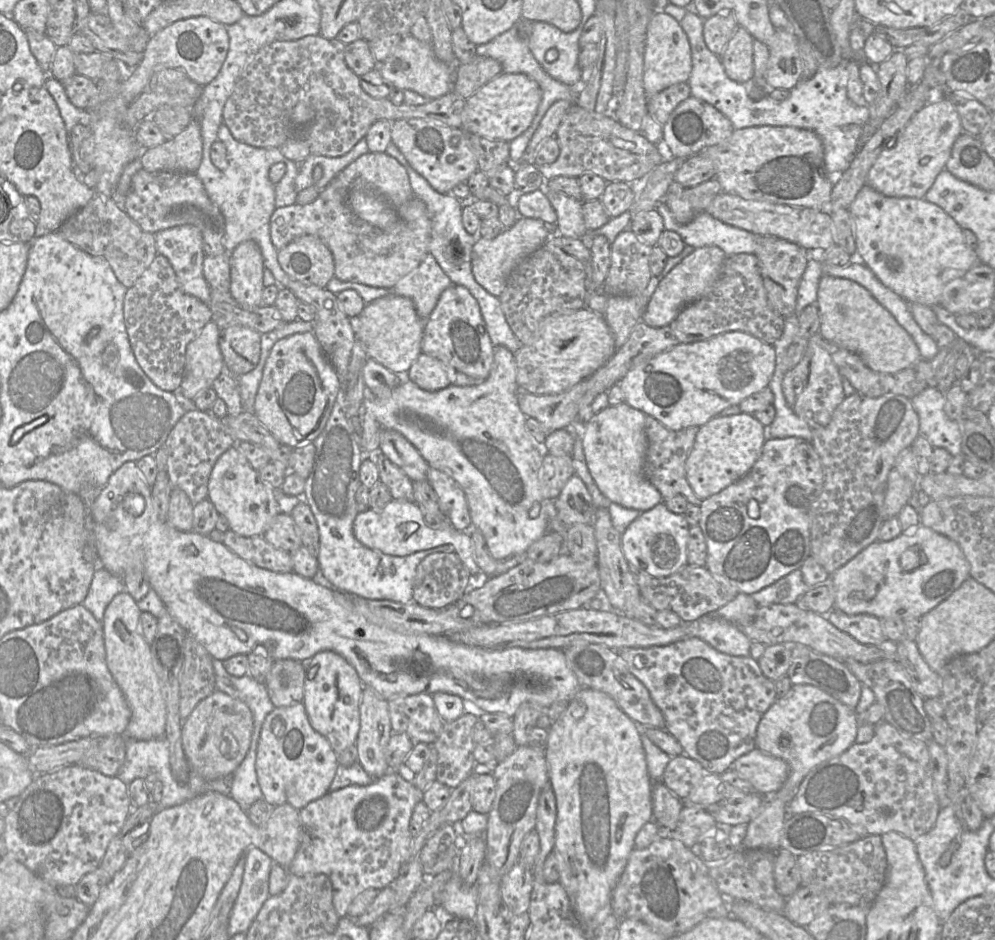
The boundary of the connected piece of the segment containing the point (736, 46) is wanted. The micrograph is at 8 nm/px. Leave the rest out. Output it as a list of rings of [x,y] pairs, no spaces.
[[[741,26],[728,41],[721,55],[727,76],[742,84],[749,84],[754,77],[754,38]]]

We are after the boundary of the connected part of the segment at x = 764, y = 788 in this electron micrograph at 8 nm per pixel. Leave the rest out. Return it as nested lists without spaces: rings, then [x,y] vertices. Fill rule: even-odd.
[[[758,748],[737,758],[730,769],[748,780],[755,792],[765,796],[777,792],[789,775],[789,766],[784,760]]]

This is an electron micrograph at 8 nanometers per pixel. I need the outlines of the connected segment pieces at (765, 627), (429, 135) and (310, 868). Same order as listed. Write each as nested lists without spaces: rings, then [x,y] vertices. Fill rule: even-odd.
[[[799,603],[773,604],[758,608],[754,619],[742,632],[751,640],[765,646],[775,644],[803,644],[818,653],[831,656],[835,659],[856,660],[862,663],[870,663],[881,659],[895,659],[895,645],[893,641],[884,641],[880,647],[870,644],[862,644],[849,634],[836,628],[827,619],[827,615],[820,615],[803,608]]]
[[[420,118],[396,120],[391,126],[392,143],[410,166],[441,194],[451,193],[457,184],[467,182],[478,170],[476,156],[469,140],[470,134],[462,128],[453,128],[437,120]],[[450,155],[456,156],[454,162],[448,161]]]
[[[405,769],[393,770],[382,776],[374,779],[374,781],[367,786],[350,785],[336,791],[329,791],[326,795],[309,803],[306,807],[300,810],[300,820],[302,824],[302,838],[298,851],[291,862],[287,871],[290,874],[297,876],[303,875],[318,875],[324,874],[329,877],[333,887],[333,904],[339,918],[347,917],[348,908],[353,900],[367,889],[375,889],[379,892],[386,887],[389,887],[393,881],[399,876],[403,865],[412,858],[412,843],[413,837],[410,833],[410,821],[413,810],[416,804],[422,801],[423,791],[420,791],[411,781],[411,775],[407,774]]]

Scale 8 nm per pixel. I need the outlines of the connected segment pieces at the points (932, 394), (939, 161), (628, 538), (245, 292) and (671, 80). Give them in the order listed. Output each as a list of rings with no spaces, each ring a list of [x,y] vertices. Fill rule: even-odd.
[[[927,387],[911,399],[911,404],[919,418],[919,435],[924,436],[933,448],[944,448],[952,456],[963,455],[963,428],[961,421],[953,421],[944,411],[946,398],[936,387]]]
[[[936,95],[912,117],[902,133],[898,135],[895,145],[880,153],[869,171],[866,184],[887,197],[923,199],[936,177],[945,169],[953,144],[963,132],[961,119],[953,102],[946,96]]]
[[[661,502],[641,512],[621,535],[624,556],[634,571],[644,571],[655,578],[672,575],[688,564],[689,529],[684,514],[673,513]]]
[[[253,240],[237,245],[230,253],[230,294],[244,309],[262,304],[264,260],[260,247]]]
[[[654,12],[646,32],[644,50],[644,89],[647,99],[681,82],[688,82],[692,72],[692,54],[687,34],[680,23],[665,12]]]

